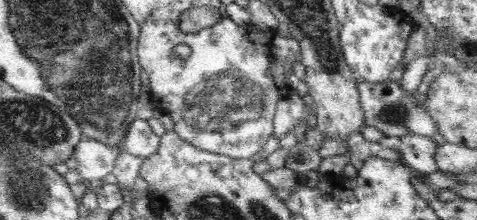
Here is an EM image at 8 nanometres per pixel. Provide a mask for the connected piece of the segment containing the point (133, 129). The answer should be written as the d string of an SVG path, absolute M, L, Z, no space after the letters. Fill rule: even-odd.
M136 118L117 148L120 153L131 154L143 161L154 154L159 140L160 137L152 131L148 121Z

